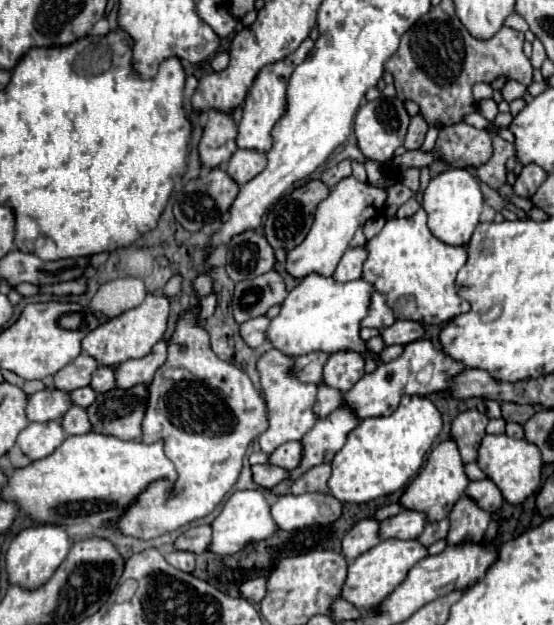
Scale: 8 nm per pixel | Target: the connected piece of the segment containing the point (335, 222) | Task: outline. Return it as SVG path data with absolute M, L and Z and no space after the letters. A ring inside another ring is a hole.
M354 177L342 179L330 191L330 195L318 205L318 211L314 215L314 223L312 223L306 239L298 247L288 251L286 271L296 279L304 279L306 275L312 275L312 273L318 273L322 277L330 277L334 273L340 257L348 249L348 243L350 243L352 235L356 233L356 229L362 227L368 219L380 215L384 211L382 209L384 203L386 203L384 189L374 187L370 183L360 183Z

